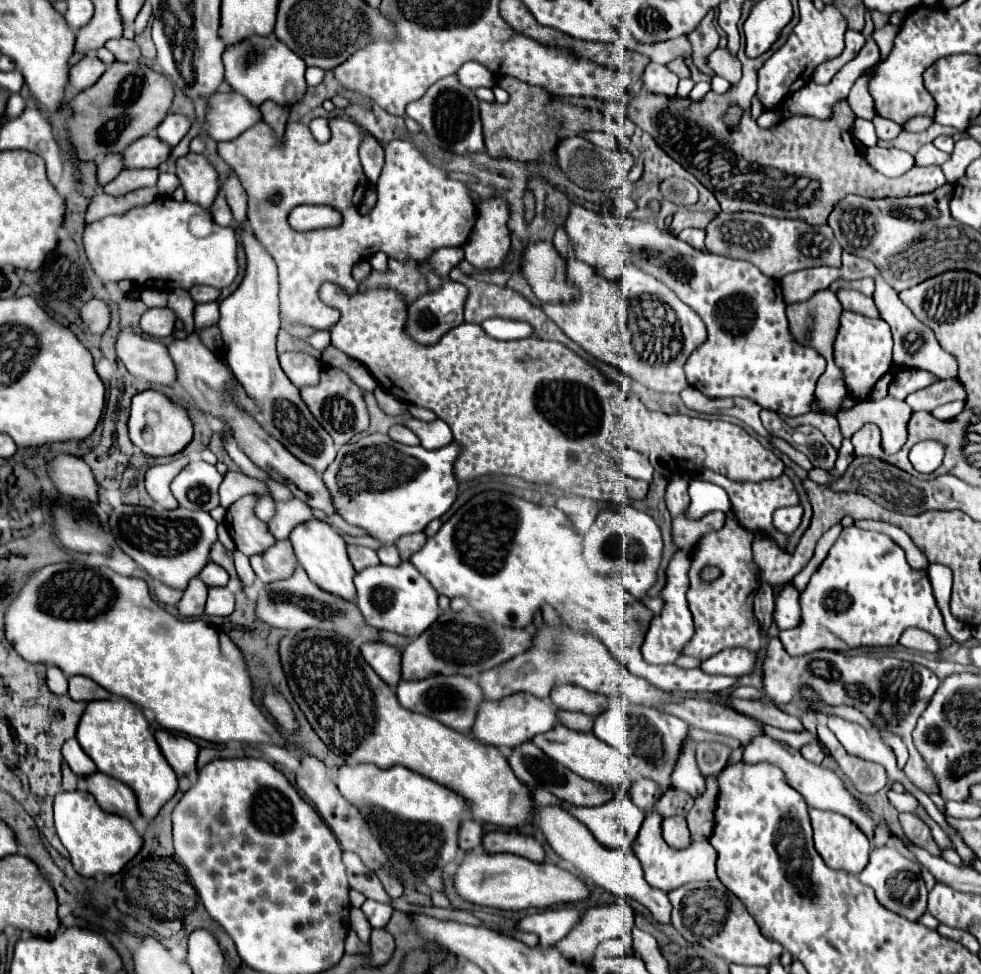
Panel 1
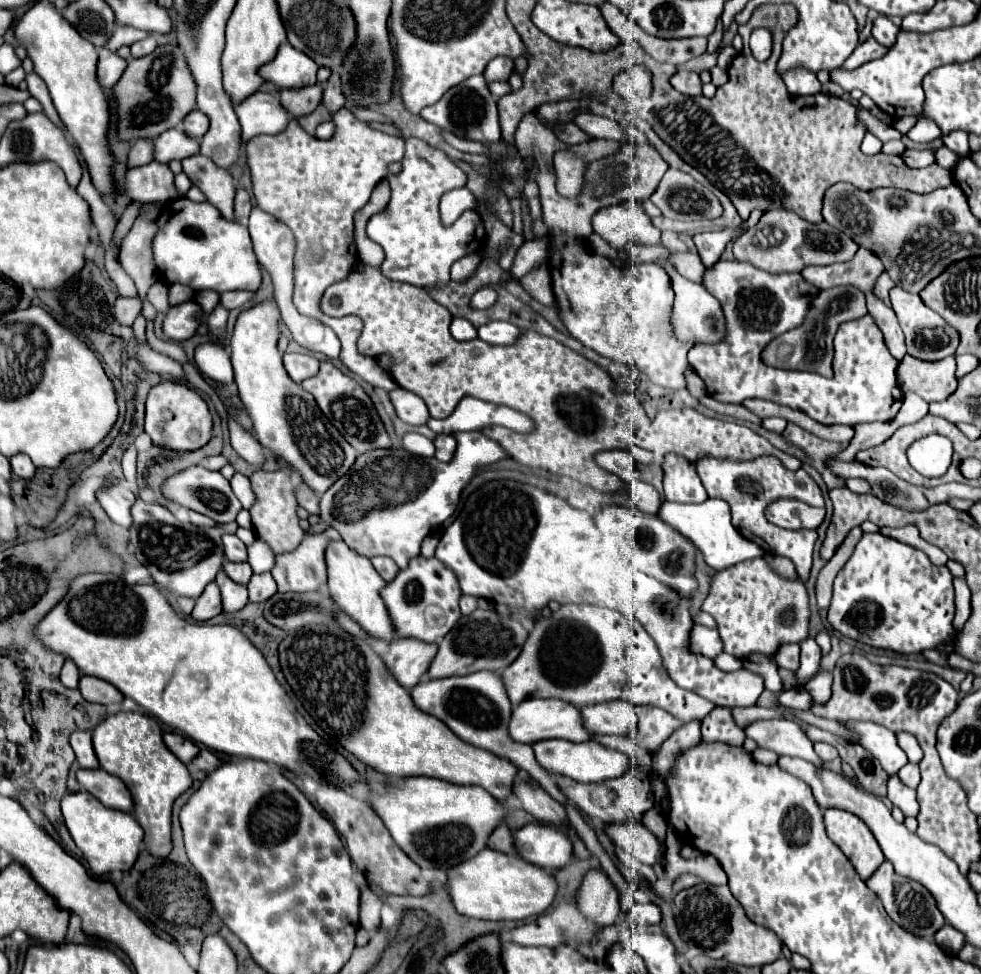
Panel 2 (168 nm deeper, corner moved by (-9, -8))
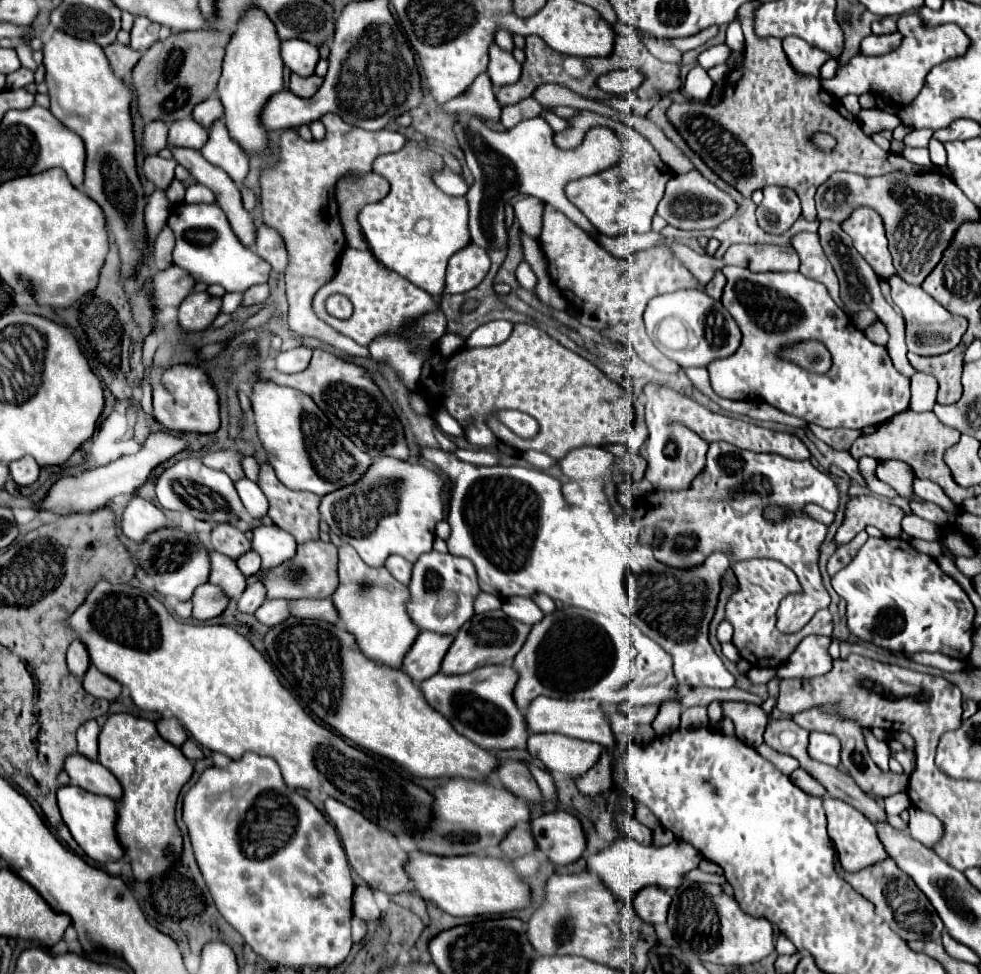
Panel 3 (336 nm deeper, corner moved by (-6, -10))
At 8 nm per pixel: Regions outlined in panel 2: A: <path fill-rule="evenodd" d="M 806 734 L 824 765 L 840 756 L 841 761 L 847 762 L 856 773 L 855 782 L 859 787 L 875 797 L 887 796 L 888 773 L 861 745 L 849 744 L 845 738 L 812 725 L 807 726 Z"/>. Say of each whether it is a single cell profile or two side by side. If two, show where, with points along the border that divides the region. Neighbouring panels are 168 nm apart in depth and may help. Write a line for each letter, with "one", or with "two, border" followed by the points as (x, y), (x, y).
A: two, border (812, 743), (826, 741), (838, 751), (839, 755)

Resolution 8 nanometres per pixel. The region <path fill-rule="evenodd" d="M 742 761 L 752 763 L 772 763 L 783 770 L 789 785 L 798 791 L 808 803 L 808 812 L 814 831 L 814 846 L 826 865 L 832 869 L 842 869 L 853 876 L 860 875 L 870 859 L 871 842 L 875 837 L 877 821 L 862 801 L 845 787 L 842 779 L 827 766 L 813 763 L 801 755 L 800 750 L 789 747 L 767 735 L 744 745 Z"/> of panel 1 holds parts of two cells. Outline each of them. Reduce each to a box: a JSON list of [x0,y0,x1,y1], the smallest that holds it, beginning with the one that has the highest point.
[[742,735,877,842],[808,808,871,876]]

